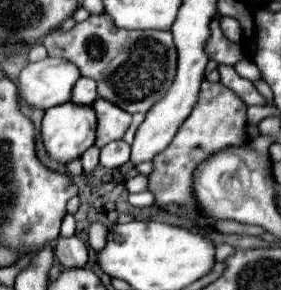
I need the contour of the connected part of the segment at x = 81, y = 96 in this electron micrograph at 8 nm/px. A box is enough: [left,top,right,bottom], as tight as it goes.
[71,77,97,105]

